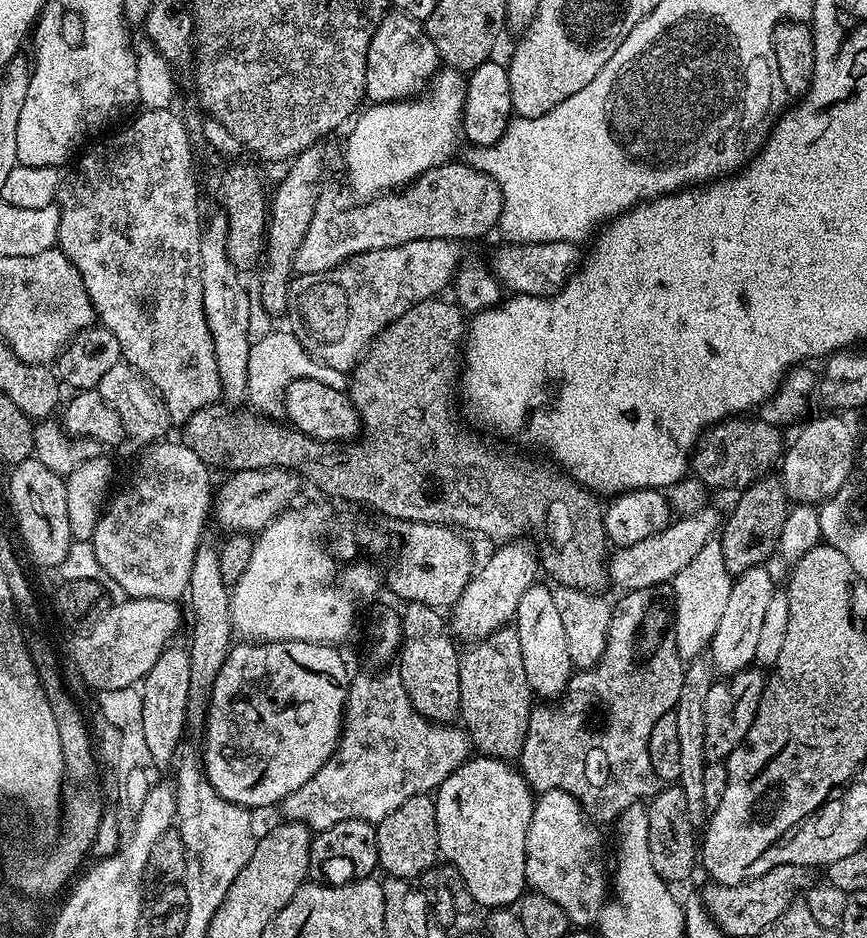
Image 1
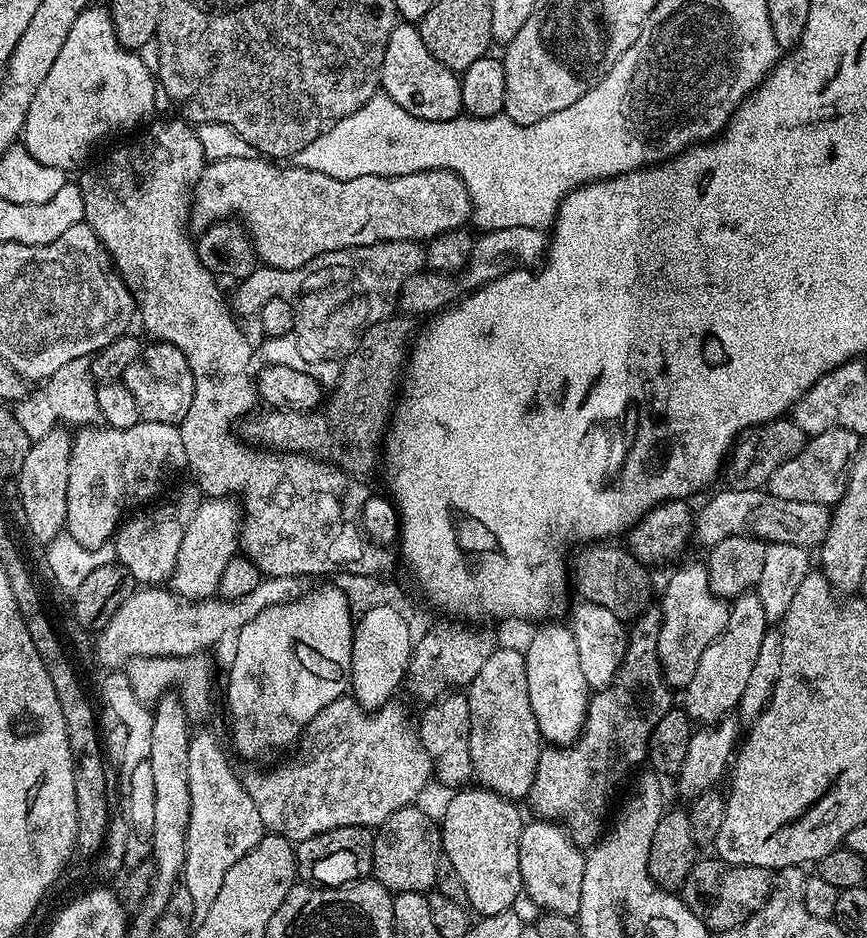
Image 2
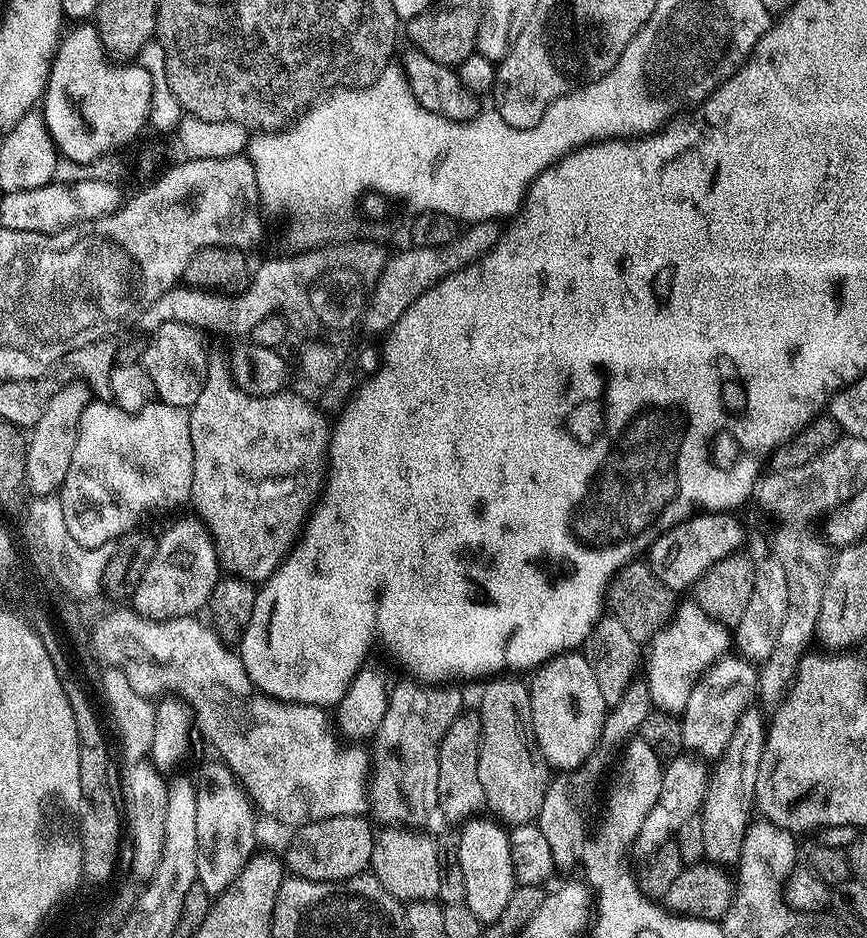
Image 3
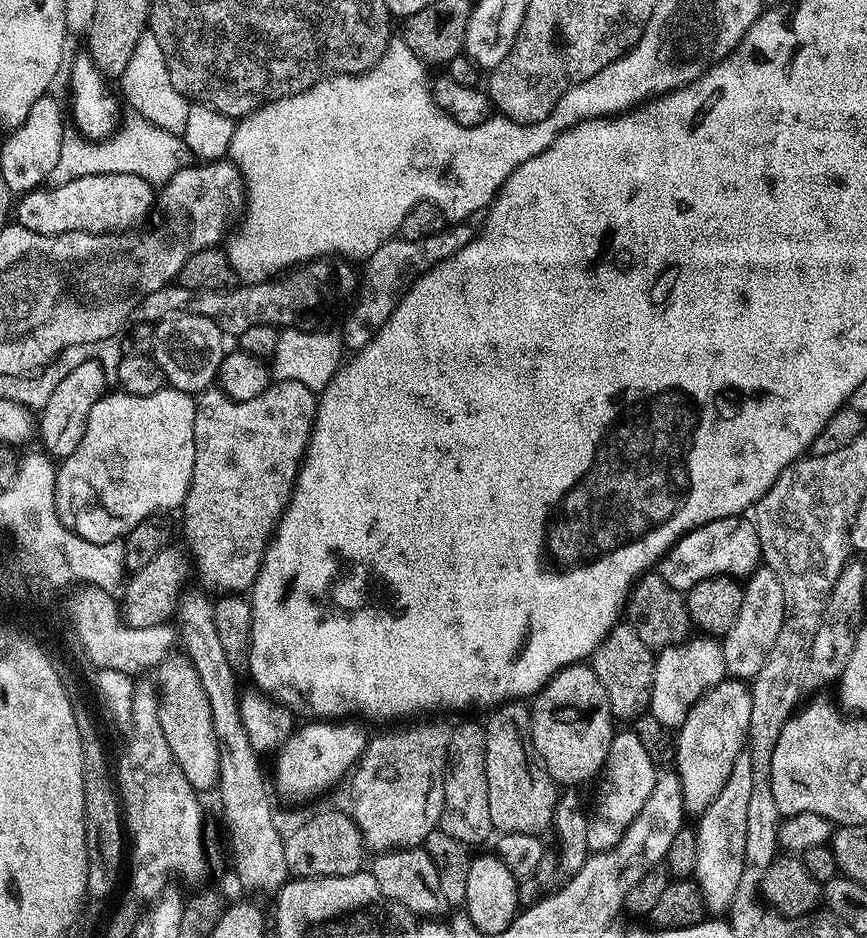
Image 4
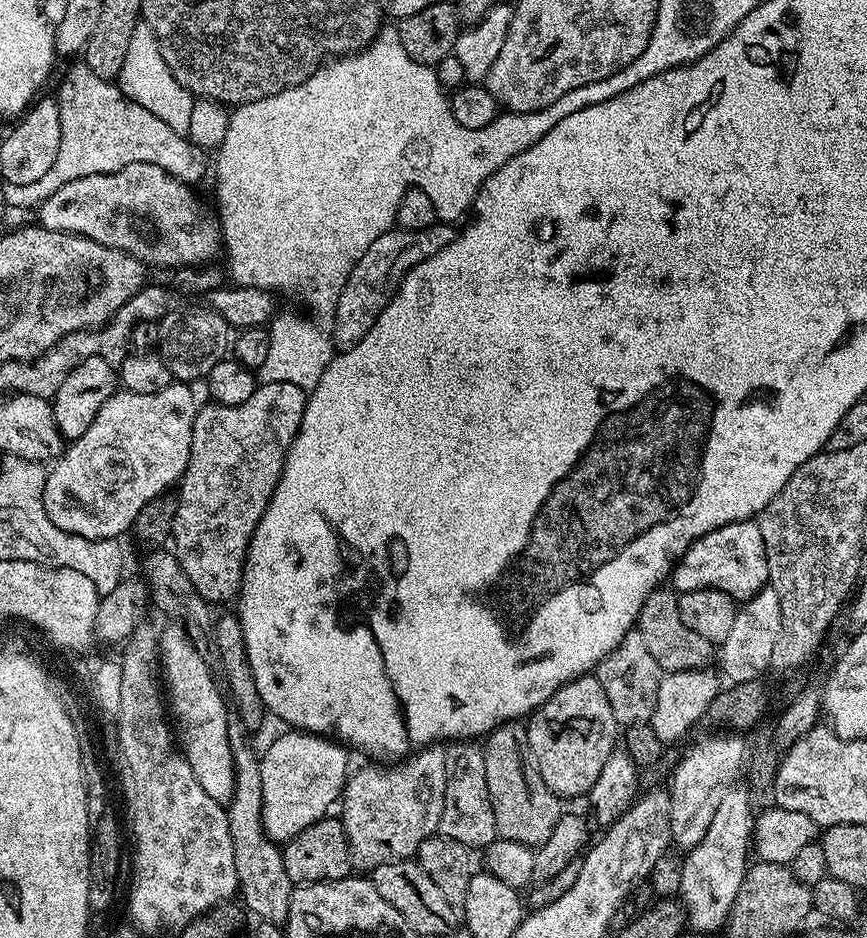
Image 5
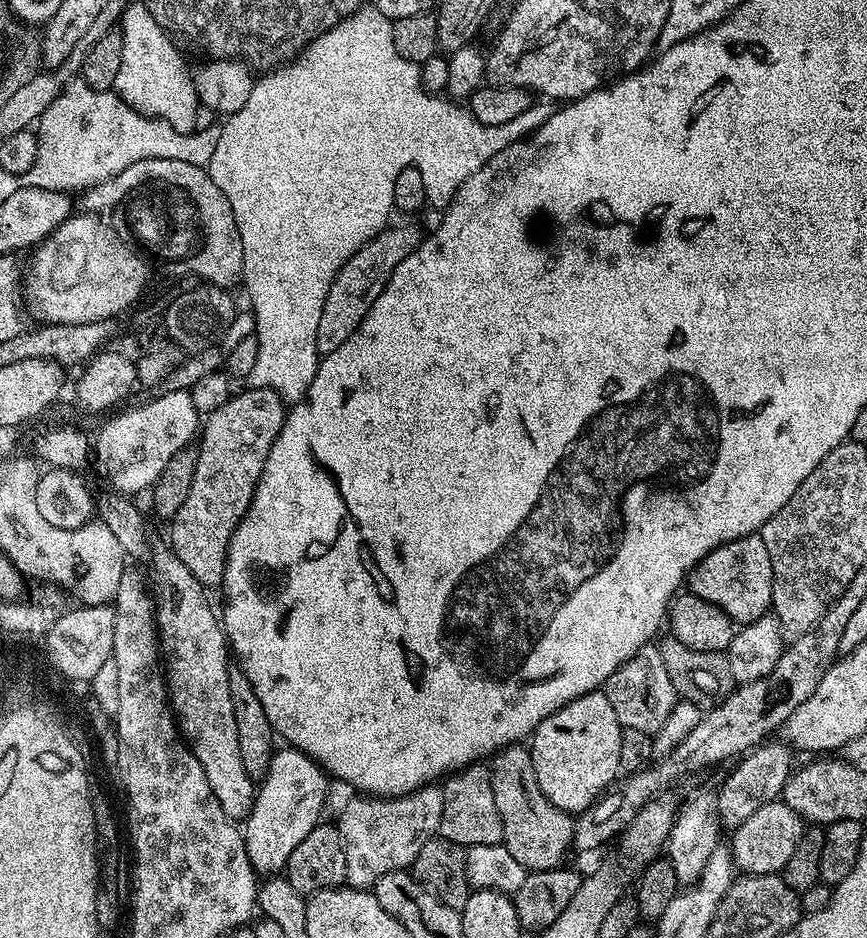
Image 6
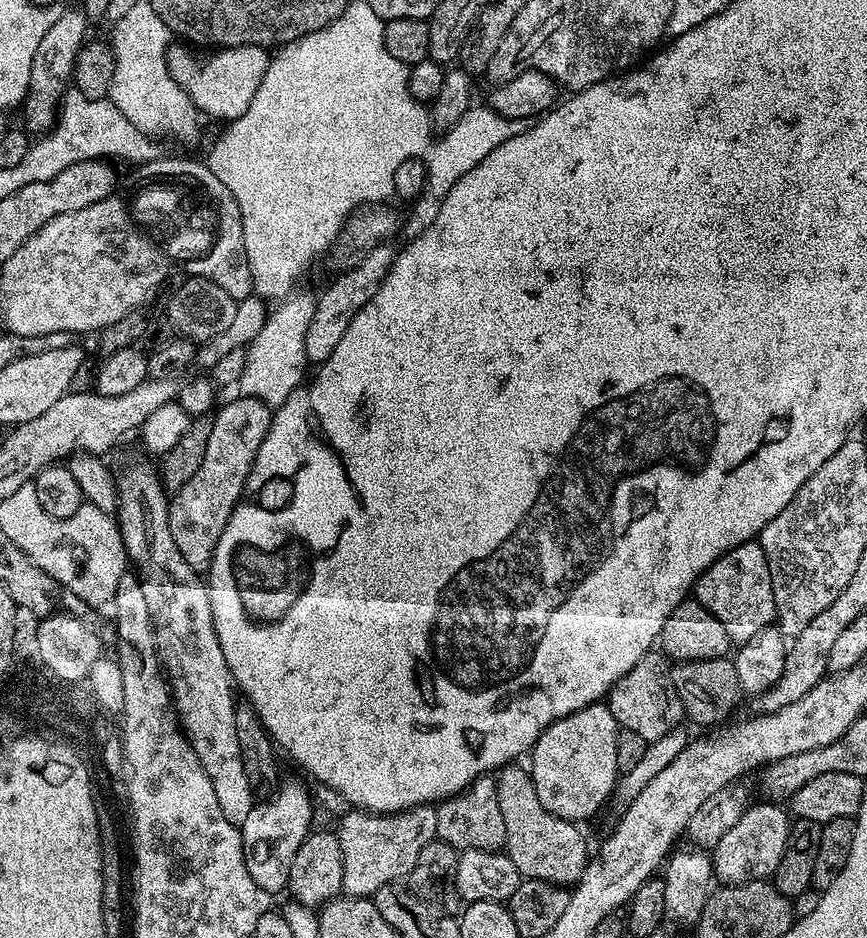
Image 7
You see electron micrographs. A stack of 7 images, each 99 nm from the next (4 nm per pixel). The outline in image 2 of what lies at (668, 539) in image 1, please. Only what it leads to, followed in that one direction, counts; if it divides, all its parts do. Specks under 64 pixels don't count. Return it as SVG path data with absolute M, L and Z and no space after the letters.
M725 487L724 492L712 496L694 516L695 543L713 548L722 538L757 536L768 544L793 544L809 550L819 549L832 526L833 509L818 502L798 502L778 498L767 490L738 490Z

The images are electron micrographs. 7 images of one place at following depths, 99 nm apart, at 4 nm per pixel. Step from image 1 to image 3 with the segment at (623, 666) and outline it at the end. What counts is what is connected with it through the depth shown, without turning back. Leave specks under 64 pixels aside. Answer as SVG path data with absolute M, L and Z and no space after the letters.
M637 678L622 694L617 704L609 707L604 717L604 729L600 735L600 744L592 752L591 758L584 763L583 768L569 768L553 775L548 781L546 798L542 798L542 810L536 816L534 823L546 834L546 842L550 845L550 854L554 854L557 869L572 868L581 863L584 846L590 839L588 819L592 816L592 807L596 804L596 791L600 788L600 772L608 768L612 755L619 753L639 733L640 727L648 713L653 711L652 699L647 683Z

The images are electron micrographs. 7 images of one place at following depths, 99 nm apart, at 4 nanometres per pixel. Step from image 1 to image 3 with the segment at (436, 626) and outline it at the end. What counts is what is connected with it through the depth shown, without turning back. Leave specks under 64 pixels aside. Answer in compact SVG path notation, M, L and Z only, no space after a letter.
M465 710L458 718L454 718L454 722L450 722L450 730L446 730L440 743L436 808L452 824L459 825L483 813L486 808L482 794L482 782L478 782L478 750L481 734L482 722L479 711Z

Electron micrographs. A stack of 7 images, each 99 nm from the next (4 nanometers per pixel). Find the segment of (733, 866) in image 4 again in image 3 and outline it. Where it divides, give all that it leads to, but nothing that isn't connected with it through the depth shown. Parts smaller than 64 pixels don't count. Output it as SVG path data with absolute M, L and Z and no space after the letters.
M759 706L748 708L742 718L738 718L738 726L734 726L734 734L730 734L730 742L726 742L726 750L721 756L715 757L711 765L702 809L705 854L711 863L729 866L735 865L740 859L750 827L748 815L754 812L758 765L762 763L762 750L767 737L766 712L764 716Z

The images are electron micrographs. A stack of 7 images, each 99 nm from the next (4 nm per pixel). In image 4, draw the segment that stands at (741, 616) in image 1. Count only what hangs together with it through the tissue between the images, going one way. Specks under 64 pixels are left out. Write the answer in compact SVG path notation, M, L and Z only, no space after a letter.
M726 678L696 703L684 725L675 733L674 771L682 782L684 806L689 813L705 812L710 802L718 798L718 790L726 786L734 758L746 748L751 701L752 689L745 681Z

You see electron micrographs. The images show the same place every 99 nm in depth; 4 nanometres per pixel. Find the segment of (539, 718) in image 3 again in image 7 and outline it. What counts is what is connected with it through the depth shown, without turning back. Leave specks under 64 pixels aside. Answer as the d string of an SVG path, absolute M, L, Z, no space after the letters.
M597 702L551 724L530 749L530 771L538 802L563 820L588 820L615 793L618 777L618 738L622 729L607 703Z

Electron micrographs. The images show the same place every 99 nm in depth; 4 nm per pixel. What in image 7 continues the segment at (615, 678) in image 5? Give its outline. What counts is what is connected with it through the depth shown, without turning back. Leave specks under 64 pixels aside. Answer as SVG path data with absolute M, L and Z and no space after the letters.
M660 650L647 652L642 658L638 658L632 669L608 691L606 703L610 714L614 714L617 724L623 731L638 734L649 742L681 727L685 719L678 690L674 690L672 669L663 651Z

